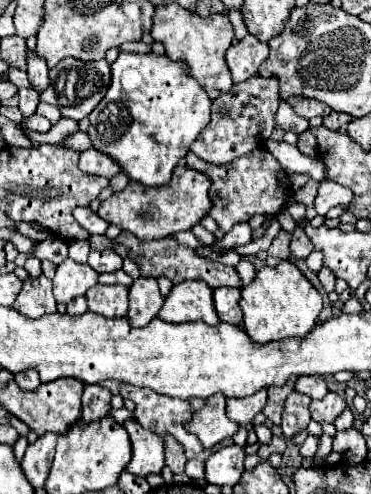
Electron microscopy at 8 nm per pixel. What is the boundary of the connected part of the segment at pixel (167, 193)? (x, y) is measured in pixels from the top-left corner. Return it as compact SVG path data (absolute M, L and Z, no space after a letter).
M177 165L167 185L141 187L141 183L129 181L129 185L123 191L117 191L109 199L105 199L99 205L97 213L109 223L115 223L119 229L129 231L143 241L163 239L167 235L191 229L209 213L209 207L213 205L209 199L209 187L211 183L209 177L205 177L205 173L193 171L185 165Z

